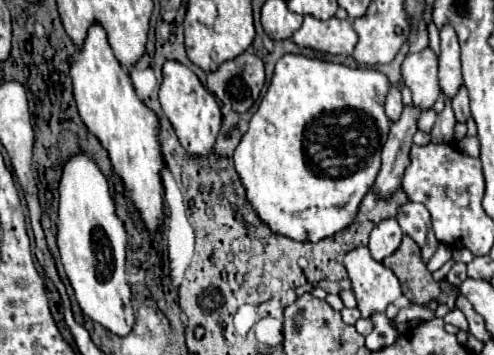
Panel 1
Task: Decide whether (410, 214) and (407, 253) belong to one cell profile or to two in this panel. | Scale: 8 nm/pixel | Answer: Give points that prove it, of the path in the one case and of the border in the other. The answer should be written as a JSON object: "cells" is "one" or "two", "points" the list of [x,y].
{"cells":"two","points":[[405,235],[410,236],[412,240],[415,240],[417,242],[417,245],[421,248],[422,258],[424,259],[424,262],[427,263]]}

